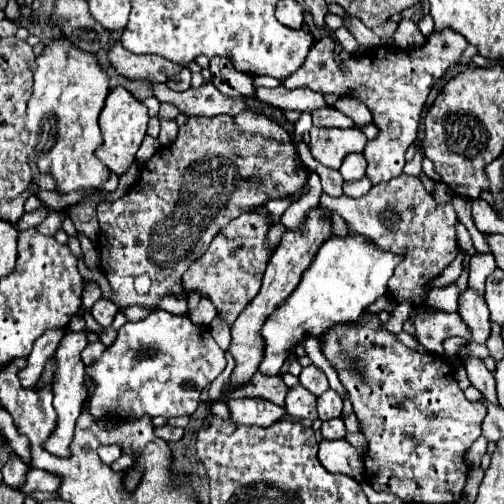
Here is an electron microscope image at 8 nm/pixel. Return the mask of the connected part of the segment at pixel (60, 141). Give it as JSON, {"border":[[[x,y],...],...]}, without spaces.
{"border":[[[65,37],[51,39],[49,43],[45,43],[43,53],[37,57],[33,93],[27,103],[27,127],[31,135],[27,149],[29,157],[35,159],[39,171],[55,177],[61,193],[97,189],[101,183],[109,179],[107,165],[103,165],[95,155],[95,149],[101,145],[101,129],[97,117],[103,109],[107,93],[109,93],[109,75],[105,73],[103,65],[97,61],[95,55],[81,51]]]}

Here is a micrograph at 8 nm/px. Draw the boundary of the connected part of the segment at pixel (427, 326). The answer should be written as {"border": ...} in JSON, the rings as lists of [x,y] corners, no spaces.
{"border":[[[415,307],[411,313],[411,321],[415,323],[419,343],[433,355],[443,353],[441,343],[447,337],[461,337],[467,343],[471,341],[471,331],[467,331],[467,325],[459,319],[457,313]]]}

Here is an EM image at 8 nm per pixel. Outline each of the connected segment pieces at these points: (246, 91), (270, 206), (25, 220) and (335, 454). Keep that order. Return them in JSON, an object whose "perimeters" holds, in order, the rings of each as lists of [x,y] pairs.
{"perimeters":[[[[211,57],[209,59],[209,71],[213,75],[213,85],[225,93],[225,95],[231,95],[231,97],[237,97],[237,95],[243,95],[243,97],[249,97],[249,99],[257,99],[255,95],[255,85],[253,85],[253,79],[241,71],[237,71],[229,59],[225,57]]],[[[295,195],[295,197],[289,197],[289,199],[273,199],[273,201],[269,201],[265,207],[267,207],[267,211],[269,211],[269,217],[277,223],[279,221],[279,217],[283,215],[283,211],[289,207],[289,203],[293,203],[295,199],[299,199],[301,195]]],[[[43,207],[43,209],[39,209],[39,211],[33,211],[33,213],[25,213],[23,217],[21,217],[21,221],[17,223],[17,227],[23,231],[23,229],[31,229],[31,227],[37,227],[45,217],[47,217],[47,207]]],[[[323,439],[319,443],[319,461],[321,461],[321,465],[329,473],[349,475],[349,477],[357,479],[359,483],[365,479],[363,457],[345,439],[339,439],[339,441],[327,441],[327,439]]]]}

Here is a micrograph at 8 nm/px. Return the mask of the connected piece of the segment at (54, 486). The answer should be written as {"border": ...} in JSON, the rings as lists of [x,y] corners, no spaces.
{"border":[[[29,469],[27,471],[27,483],[23,485],[23,493],[29,495],[33,491],[57,491],[61,485],[61,479],[49,471],[43,469]]]}

